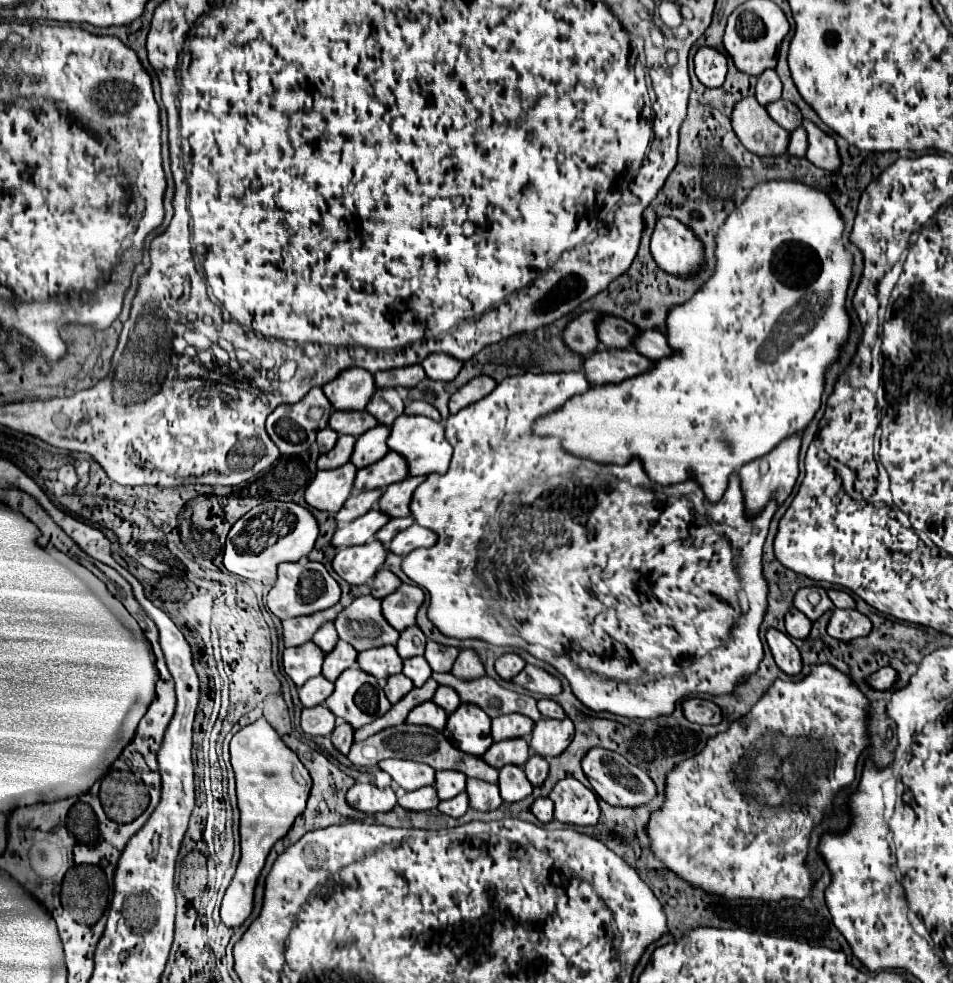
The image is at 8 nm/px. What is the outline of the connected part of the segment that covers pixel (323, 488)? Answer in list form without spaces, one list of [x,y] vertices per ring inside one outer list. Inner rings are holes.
[[[351,462],[339,466],[337,470],[319,470],[305,490],[307,504],[335,514],[353,490],[355,472],[357,468]]]

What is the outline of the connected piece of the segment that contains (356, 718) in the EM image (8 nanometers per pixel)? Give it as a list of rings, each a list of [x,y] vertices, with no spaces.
[[[359,666],[343,670],[335,682],[335,692],[325,700],[325,704],[333,710],[339,722],[349,722],[353,728],[373,722],[391,706],[379,680]]]

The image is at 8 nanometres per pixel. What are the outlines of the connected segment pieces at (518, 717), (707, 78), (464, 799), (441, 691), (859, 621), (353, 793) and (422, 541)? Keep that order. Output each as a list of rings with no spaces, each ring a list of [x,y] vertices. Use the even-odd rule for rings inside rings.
[[[501,714],[493,718],[493,740],[507,740],[507,738],[525,738],[533,730],[533,720],[525,714]]]
[[[701,46],[695,54],[695,74],[701,84],[709,88],[717,88],[723,84],[727,74],[727,58],[715,48]]]
[[[461,792],[459,796],[455,796],[451,800],[443,800],[437,806],[439,812],[443,812],[447,816],[453,816],[453,818],[461,818],[467,812],[467,808],[469,808],[469,796],[467,796],[467,792]]]
[[[439,686],[435,696],[433,696],[433,702],[437,702],[437,706],[445,708],[447,714],[451,714],[453,710],[457,710],[457,706],[461,704],[459,702],[459,694],[451,688],[451,686]]]
[[[833,608],[833,616],[829,620],[827,632],[839,640],[851,640],[859,636],[867,636],[871,632],[871,620],[859,610],[841,610]]]
[[[357,782],[347,792],[347,800],[349,800],[349,804],[353,804],[355,808],[359,808],[367,814],[387,812],[397,804],[397,798],[395,798],[395,792],[391,786],[379,790],[377,786],[373,786],[369,782]]]
[[[413,524],[411,528],[407,530],[401,530],[389,544],[389,550],[395,552],[395,554],[401,554],[401,556],[407,556],[411,550],[417,550],[417,548],[429,548],[437,542],[437,534],[429,528],[423,528],[419,524]]]

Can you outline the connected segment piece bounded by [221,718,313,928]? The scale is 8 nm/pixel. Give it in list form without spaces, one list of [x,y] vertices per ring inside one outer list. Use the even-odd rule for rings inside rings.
[[[265,718],[247,724],[233,736],[231,766],[235,770],[237,802],[241,810],[241,860],[221,904],[221,920],[227,926],[237,928],[253,912],[255,886],[269,850],[289,832],[293,820],[305,810],[313,778],[299,760],[297,752],[283,742],[283,738]]]

